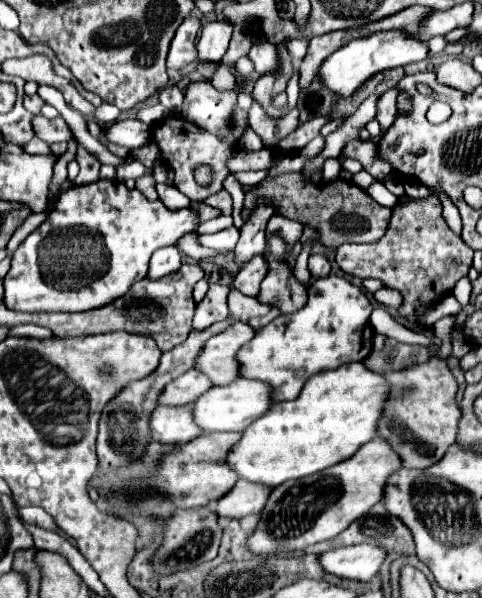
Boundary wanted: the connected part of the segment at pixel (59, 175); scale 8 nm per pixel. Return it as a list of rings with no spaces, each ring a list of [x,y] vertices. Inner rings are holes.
[[[75,138],[68,142],[68,150],[60,156],[54,166],[54,174],[49,186],[48,201],[53,200],[59,194],[62,183],[67,179],[67,165],[75,159],[76,143]]]

